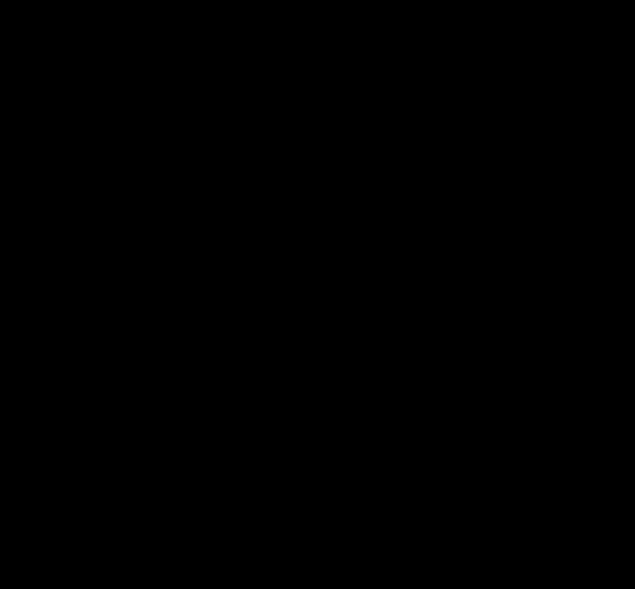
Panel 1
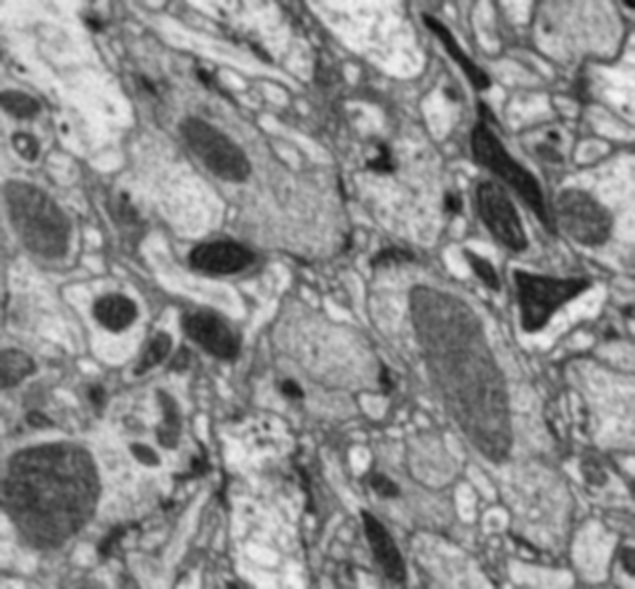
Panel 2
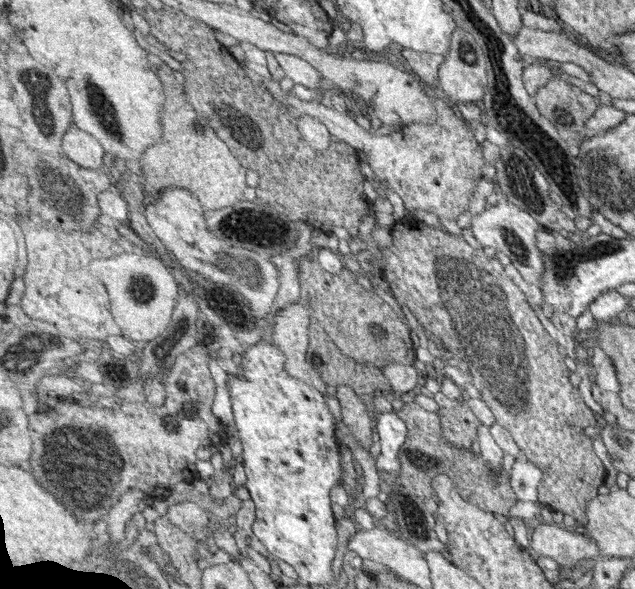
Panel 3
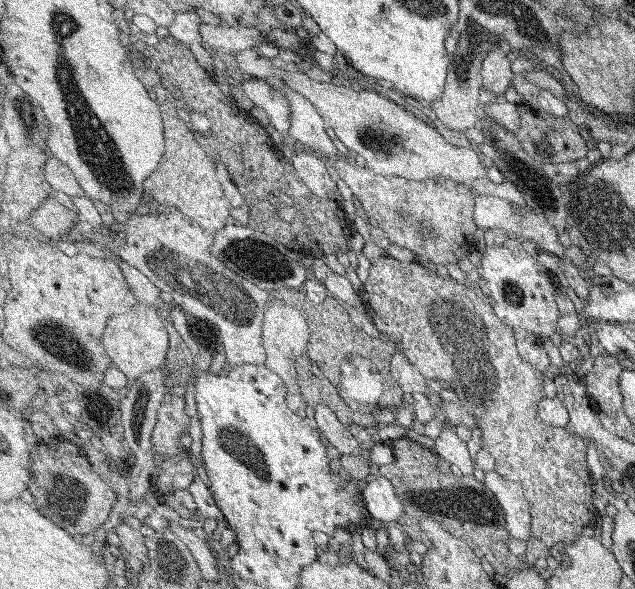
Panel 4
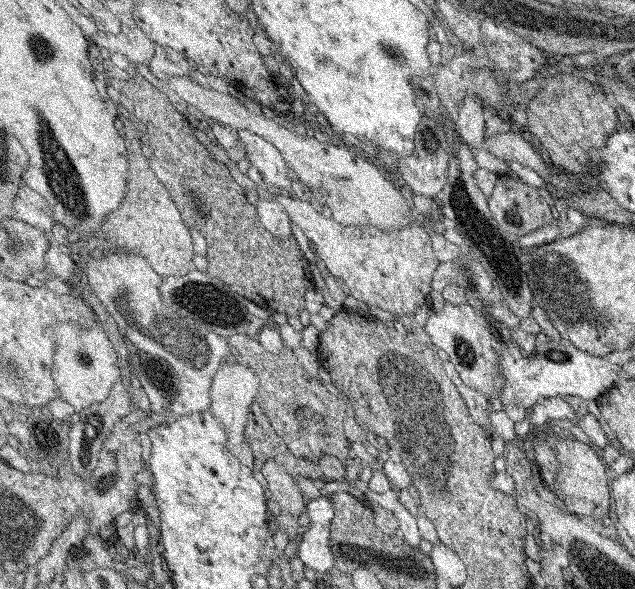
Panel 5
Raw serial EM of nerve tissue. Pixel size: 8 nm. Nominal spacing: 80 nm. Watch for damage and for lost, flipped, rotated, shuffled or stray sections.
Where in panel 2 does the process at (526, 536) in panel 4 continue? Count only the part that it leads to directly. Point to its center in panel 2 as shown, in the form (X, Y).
(497, 519)

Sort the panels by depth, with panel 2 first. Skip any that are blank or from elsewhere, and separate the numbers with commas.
2, 3, 5, 4

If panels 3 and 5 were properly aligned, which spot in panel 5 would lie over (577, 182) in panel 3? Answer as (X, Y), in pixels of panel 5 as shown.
(523, 287)

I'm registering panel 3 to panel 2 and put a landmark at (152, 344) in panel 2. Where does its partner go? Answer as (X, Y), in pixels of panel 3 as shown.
(173, 317)

